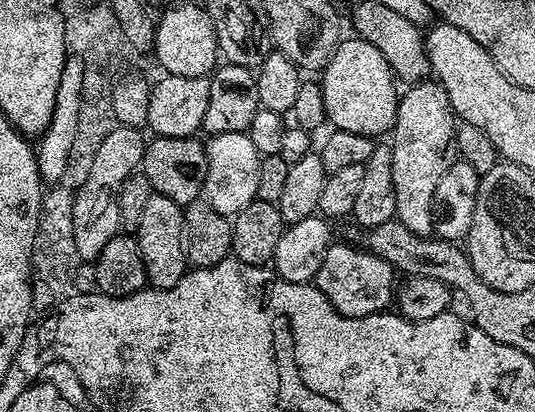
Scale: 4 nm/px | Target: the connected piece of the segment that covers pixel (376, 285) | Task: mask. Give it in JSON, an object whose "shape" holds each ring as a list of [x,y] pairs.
{"shape":[[[334,243],[326,251],[322,267],[318,267],[314,284],[342,315],[365,317],[371,313],[385,312],[393,304],[398,289],[398,273],[386,259],[366,248],[355,249],[352,245]]]}

